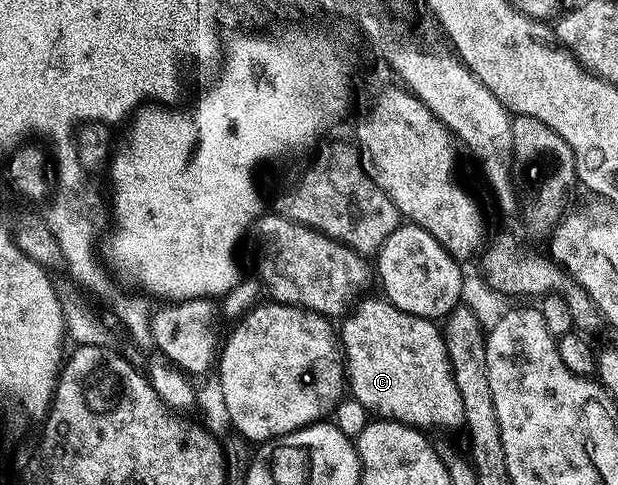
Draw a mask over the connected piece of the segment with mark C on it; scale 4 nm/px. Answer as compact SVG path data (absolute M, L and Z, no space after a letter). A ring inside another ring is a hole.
M376 296L366 301L358 300L339 325L339 344L343 350L347 389L351 397L358 400L370 414L387 421L414 427L460 426L465 420L463 395L459 395L459 387L453 378L442 326L428 317L407 315L407 311L399 311L399 307L386 301L384 296Z

